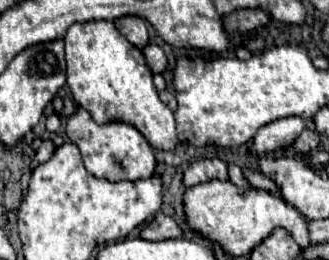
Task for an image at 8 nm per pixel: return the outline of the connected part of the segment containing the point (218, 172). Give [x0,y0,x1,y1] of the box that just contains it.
[183,158,227,186]

